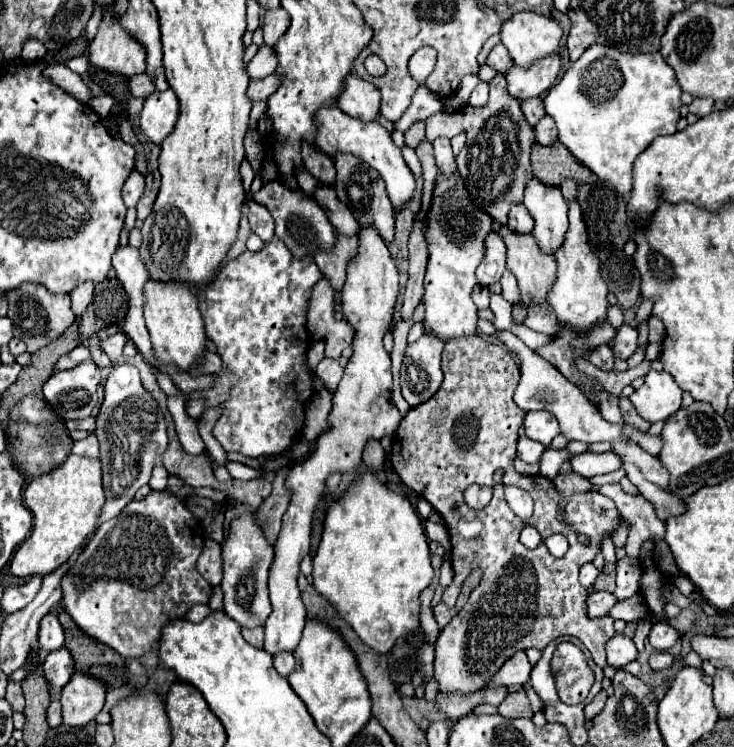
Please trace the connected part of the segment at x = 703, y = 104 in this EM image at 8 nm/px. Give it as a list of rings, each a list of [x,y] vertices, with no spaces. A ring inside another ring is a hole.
[[[694,97],[694,101],[688,105],[690,113],[696,113],[698,117],[708,115],[712,107],[714,107],[714,99],[708,99],[708,97]]]

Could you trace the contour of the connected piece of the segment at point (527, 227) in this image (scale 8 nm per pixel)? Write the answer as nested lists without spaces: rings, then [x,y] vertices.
[[[524,203],[512,205],[510,215],[508,215],[508,227],[512,227],[514,231],[522,231],[522,233],[530,233],[534,229],[534,219],[528,213]]]

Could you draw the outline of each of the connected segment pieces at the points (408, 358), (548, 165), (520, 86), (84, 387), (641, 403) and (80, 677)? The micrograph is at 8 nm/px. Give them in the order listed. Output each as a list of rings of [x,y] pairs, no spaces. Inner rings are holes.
[[[424,333],[418,341],[406,347],[400,381],[402,381],[402,395],[410,407],[416,407],[428,401],[440,387],[442,347],[444,347],[444,341],[428,333]]]
[[[560,141],[544,147],[540,143],[532,145],[532,171],[534,177],[548,185],[558,185],[564,177],[576,179],[580,183],[596,181],[592,171],[582,165]]]
[[[548,55],[544,59],[538,59],[530,67],[516,67],[512,65],[506,71],[508,79],[508,91],[516,99],[530,99],[544,95],[554,83],[560,73],[560,55]]]
[[[90,357],[74,369],[52,375],[44,383],[44,397],[62,419],[84,419],[96,405],[98,383],[100,367]]]
[[[654,371],[646,375],[644,385],[630,395],[638,415],[650,423],[666,421],[682,405],[682,389],[666,371]]]
[[[74,671],[70,681],[62,687],[62,715],[64,725],[82,727],[92,721],[104,707],[106,687],[100,679]]]

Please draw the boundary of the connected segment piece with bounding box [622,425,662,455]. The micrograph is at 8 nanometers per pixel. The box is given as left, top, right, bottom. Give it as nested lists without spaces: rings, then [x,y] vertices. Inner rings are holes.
[[[624,425],[624,437],[628,437],[630,441],[634,441],[640,449],[644,449],[650,455],[658,455],[662,449],[662,437],[660,435],[648,435],[644,431],[638,431],[630,425]]]

